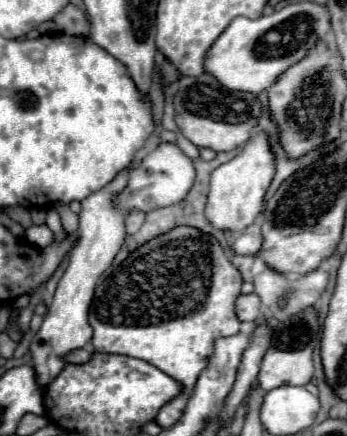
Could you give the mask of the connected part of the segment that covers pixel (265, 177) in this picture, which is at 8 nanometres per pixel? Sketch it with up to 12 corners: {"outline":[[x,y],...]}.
{"outline":[[269,134],[211,174],[207,220],[245,230],[275,174]]}

